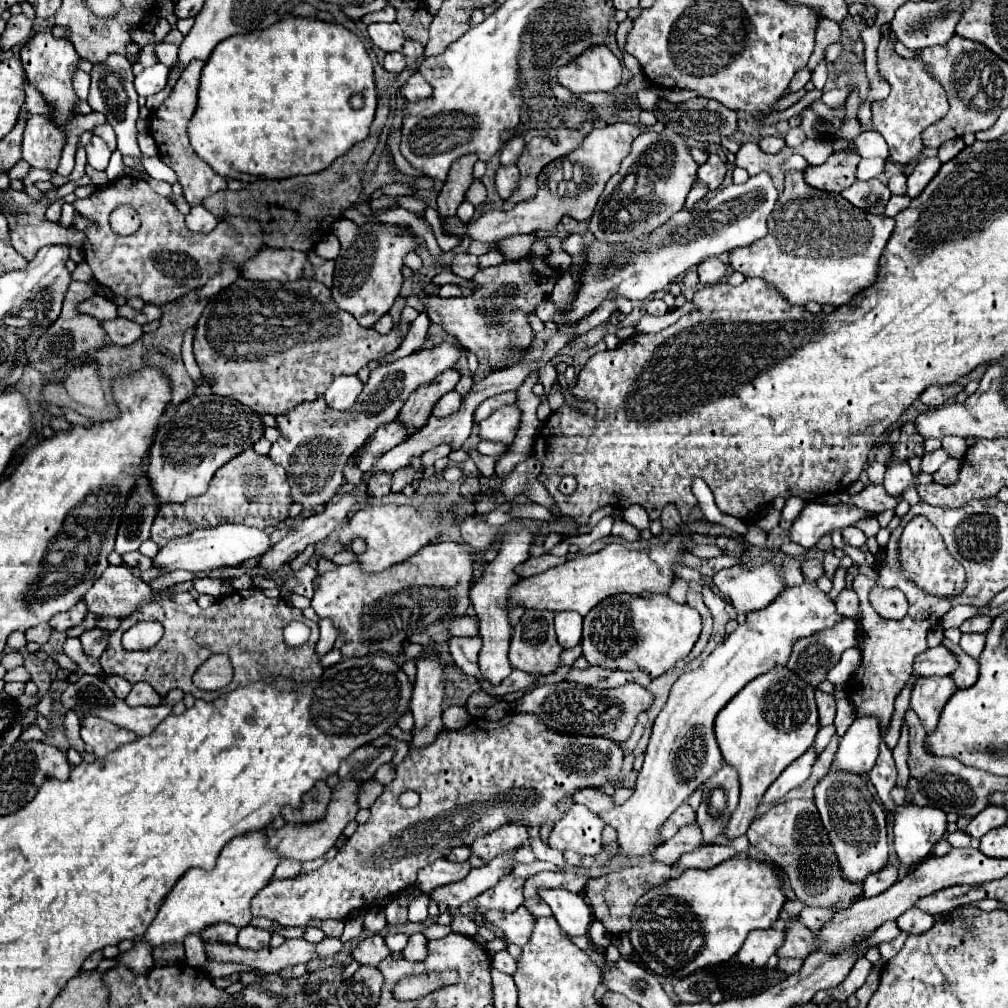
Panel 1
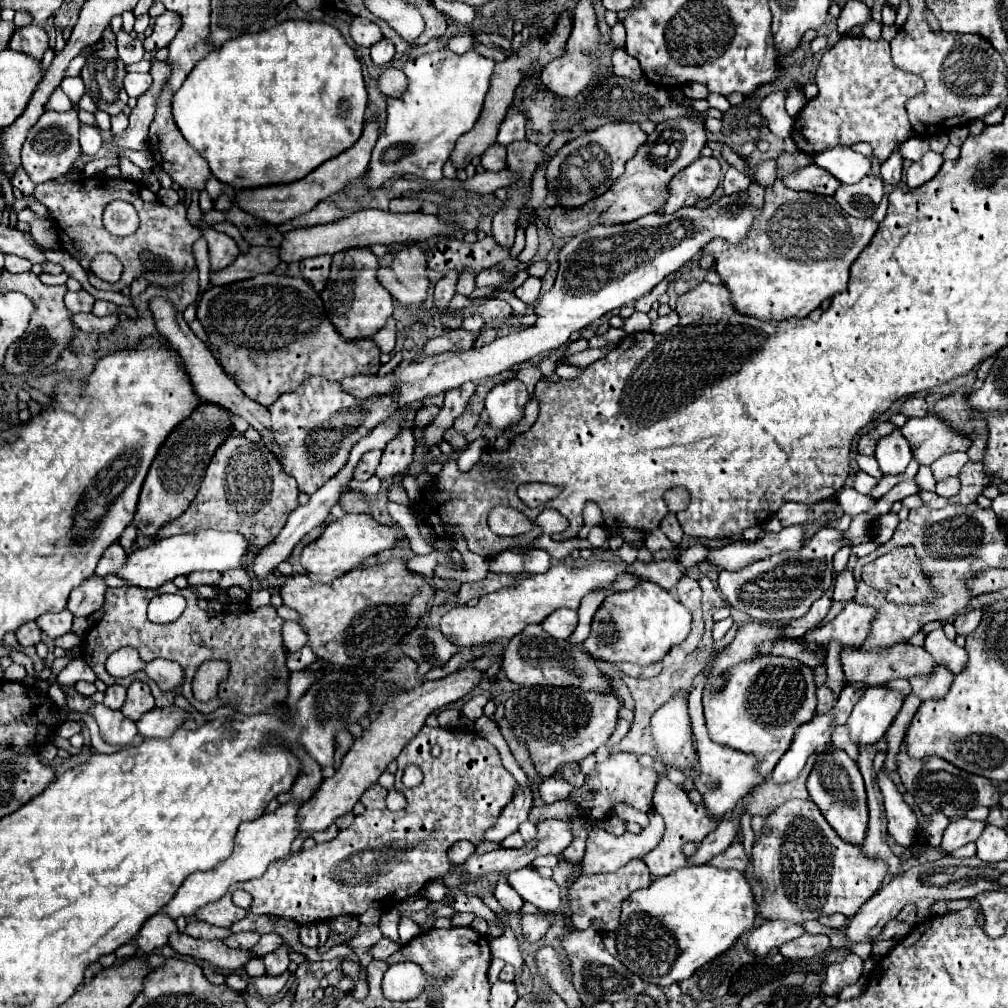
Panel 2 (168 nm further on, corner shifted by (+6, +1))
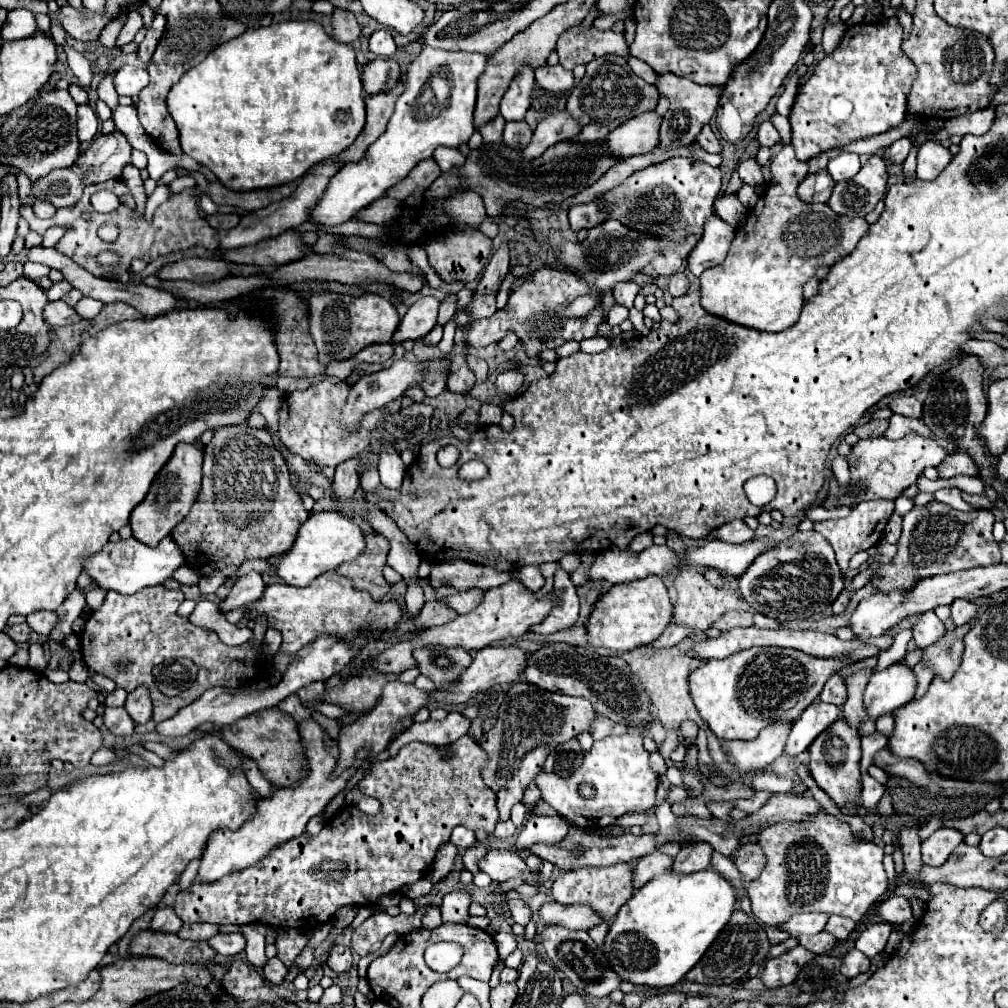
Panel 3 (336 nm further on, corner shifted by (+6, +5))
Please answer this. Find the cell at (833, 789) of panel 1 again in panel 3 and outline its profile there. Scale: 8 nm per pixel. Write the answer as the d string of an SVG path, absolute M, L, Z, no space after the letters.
M838 717L812 745L808 747L810 753L810 773L816 779L816 783L830 795L830 799L838 805L846 805L846 811L852 811L856 807L856 801L860 797L860 733L856 727L850 727L844 717Z

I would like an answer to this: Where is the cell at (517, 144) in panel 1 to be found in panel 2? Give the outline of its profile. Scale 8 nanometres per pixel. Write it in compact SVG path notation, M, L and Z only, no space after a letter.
M510 109L506 119L502 121L500 125L500 133L498 133L498 145L502 147L508 147L512 141L518 141L518 139L524 139L524 115Z

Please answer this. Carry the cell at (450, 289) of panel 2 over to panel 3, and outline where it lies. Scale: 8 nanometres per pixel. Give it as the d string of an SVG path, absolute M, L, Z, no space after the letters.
M422 297L416 301L408 313L402 317L398 329L394 331L392 341L394 343L404 343L404 341L416 341L428 335L434 325L436 325L436 315L438 315L438 299L436 297Z

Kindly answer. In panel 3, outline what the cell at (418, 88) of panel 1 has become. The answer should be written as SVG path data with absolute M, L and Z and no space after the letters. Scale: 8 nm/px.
M374 59L362 67L362 85L368 95L390 91L402 77L402 71L392 59Z

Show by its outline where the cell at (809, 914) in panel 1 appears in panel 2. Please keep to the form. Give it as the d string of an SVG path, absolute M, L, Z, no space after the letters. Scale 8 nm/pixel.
M824 915L824 917L818 917L818 923L832 927L832 929L838 929L838 927L846 925L846 917L844 915Z

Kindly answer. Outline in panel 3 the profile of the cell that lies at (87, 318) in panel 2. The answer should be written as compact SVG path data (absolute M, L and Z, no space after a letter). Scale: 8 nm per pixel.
M52 301L48 307L44 307L44 321L50 327L62 327L62 325L72 325L78 323L80 317L78 313L66 305L64 301Z

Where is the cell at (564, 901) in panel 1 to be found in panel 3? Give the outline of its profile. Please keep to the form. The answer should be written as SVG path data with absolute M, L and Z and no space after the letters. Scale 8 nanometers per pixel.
M490 849L478 861L478 867L480 867L480 871L488 873L492 877L492 881L496 881L496 883L508 881L510 877L522 877L530 885L540 885L540 879L534 877L536 871L528 869L524 865L524 859L518 853L512 853L512 851Z

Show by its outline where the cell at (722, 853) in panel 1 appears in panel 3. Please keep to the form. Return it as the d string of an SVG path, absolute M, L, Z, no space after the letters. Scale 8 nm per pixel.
M746 843L740 851L738 857L734 859L736 867L740 869L740 873L744 875L746 881L756 879L762 869L764 869L764 851L760 849L758 843Z

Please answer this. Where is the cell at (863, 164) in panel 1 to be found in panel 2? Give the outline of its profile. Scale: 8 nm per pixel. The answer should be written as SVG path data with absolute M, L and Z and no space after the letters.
M832 147L814 155L814 163L832 173L842 183L858 183L870 173L868 157L854 153L850 147Z

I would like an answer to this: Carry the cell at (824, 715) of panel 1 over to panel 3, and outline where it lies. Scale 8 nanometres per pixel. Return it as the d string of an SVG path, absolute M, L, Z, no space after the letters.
M832 675L826 681L826 685L824 685L822 693L820 693L820 699L824 703L834 703L834 705L840 705L842 707L844 701L846 701L846 683L844 683L844 677Z

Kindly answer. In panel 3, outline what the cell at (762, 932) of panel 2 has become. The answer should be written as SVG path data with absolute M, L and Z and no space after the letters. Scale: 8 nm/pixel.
M826 913L794 915L794 917L790 917L790 921L786 925L782 925L782 931L790 933L792 937L816 935L816 933L824 931L824 925L828 923L828 919L830 919L830 915L826 915Z

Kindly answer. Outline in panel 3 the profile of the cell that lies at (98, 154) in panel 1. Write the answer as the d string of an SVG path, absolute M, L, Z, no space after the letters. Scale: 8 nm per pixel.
M88 103L78 105L78 139L82 143L88 143L96 137L98 123L100 123L100 119L98 119L94 107L90 107Z

